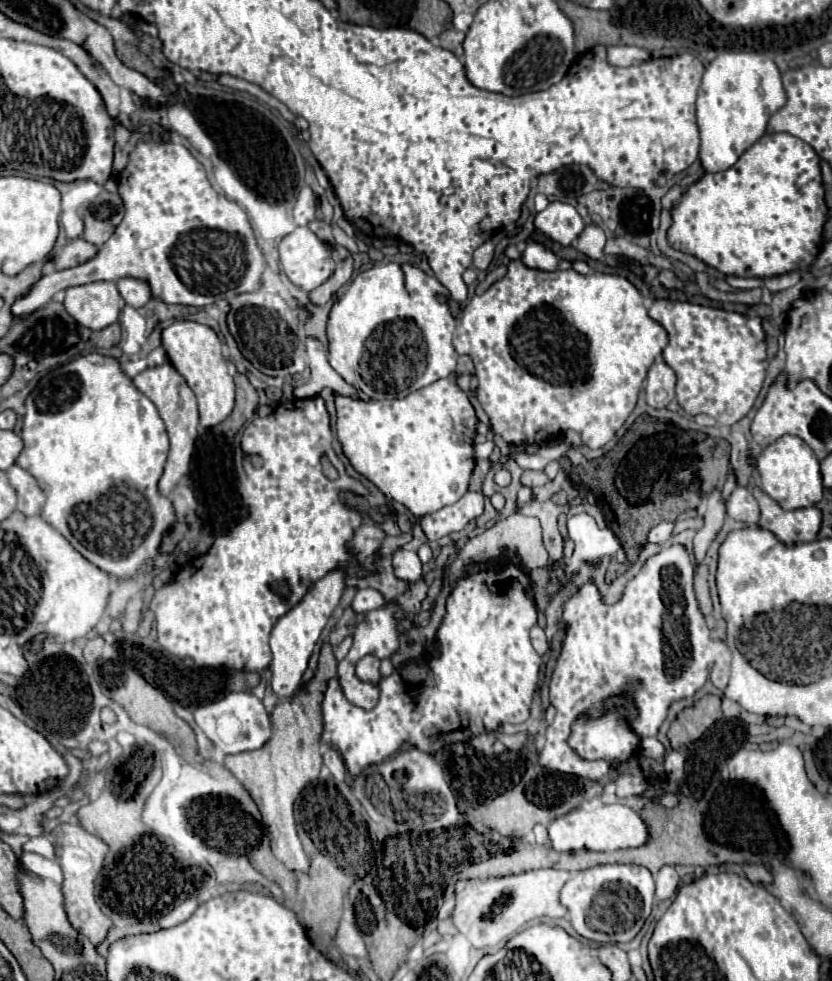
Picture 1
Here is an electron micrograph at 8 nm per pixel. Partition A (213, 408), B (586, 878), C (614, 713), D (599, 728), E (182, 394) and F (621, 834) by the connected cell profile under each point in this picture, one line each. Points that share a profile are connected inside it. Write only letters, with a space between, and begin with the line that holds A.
A
B
C D
E
F

